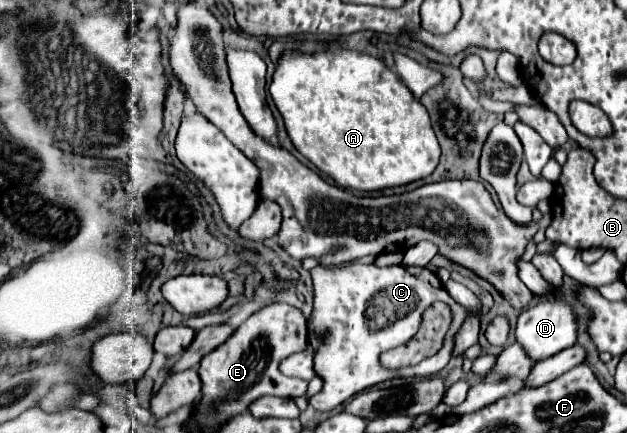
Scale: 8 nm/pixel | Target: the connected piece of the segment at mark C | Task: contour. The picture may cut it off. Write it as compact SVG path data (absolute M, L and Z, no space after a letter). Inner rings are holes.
M348 264L342 268L322 268L312 274L314 278L314 312L308 320L310 332L322 338L322 346L314 356L314 370L324 380L324 388L310 398L316 410L332 410L346 402L360 390L394 378L428 378L438 374L448 362L452 352L452 336L464 322L468 312L458 306L450 294L444 290L442 282L428 268L410 266L390 266L380 268L376 264ZM434 300L442 300L450 306L454 314L454 324L450 326L442 348L422 360L416 366L402 370L380 368L378 354L388 348L396 348L408 342L418 328L420 314Z

